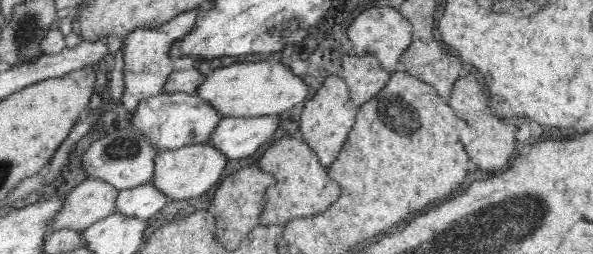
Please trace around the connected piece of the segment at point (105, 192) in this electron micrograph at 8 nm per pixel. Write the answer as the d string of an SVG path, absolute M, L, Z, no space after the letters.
M97 178L84 179L80 184L66 194L62 199L61 209L58 210L49 222L49 230L84 230L95 222L116 212L115 202L120 190L116 190L107 182L98 181Z

